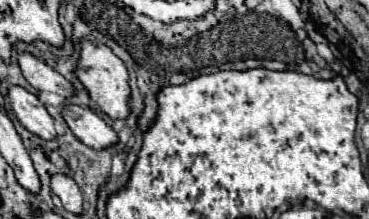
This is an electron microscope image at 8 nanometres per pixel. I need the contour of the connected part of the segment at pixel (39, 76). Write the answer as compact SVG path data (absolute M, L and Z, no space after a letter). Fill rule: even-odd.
M19 51L19 69L21 69L23 77L27 77L27 83L31 87L35 87L37 91L51 91L51 93L59 93L63 97L69 97L75 93L75 89L63 75L59 75L45 61L37 59L35 55L31 55L27 51Z

